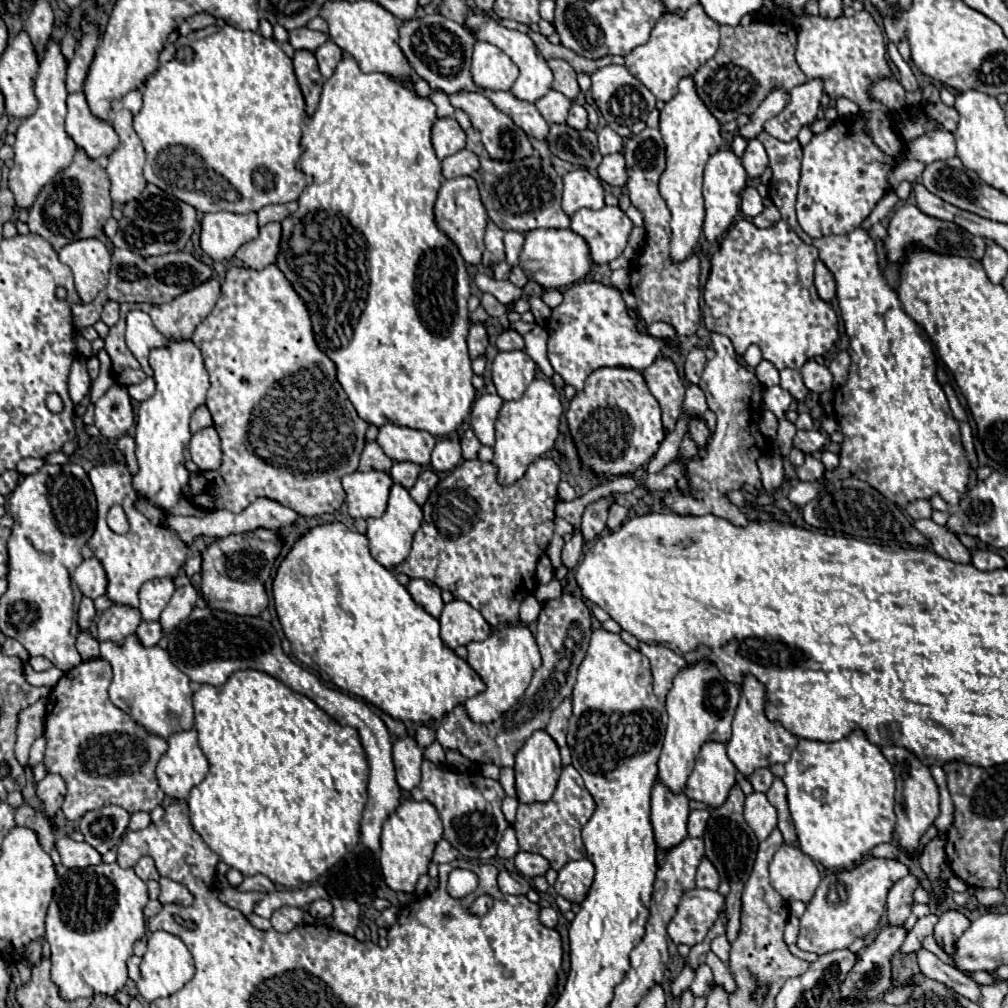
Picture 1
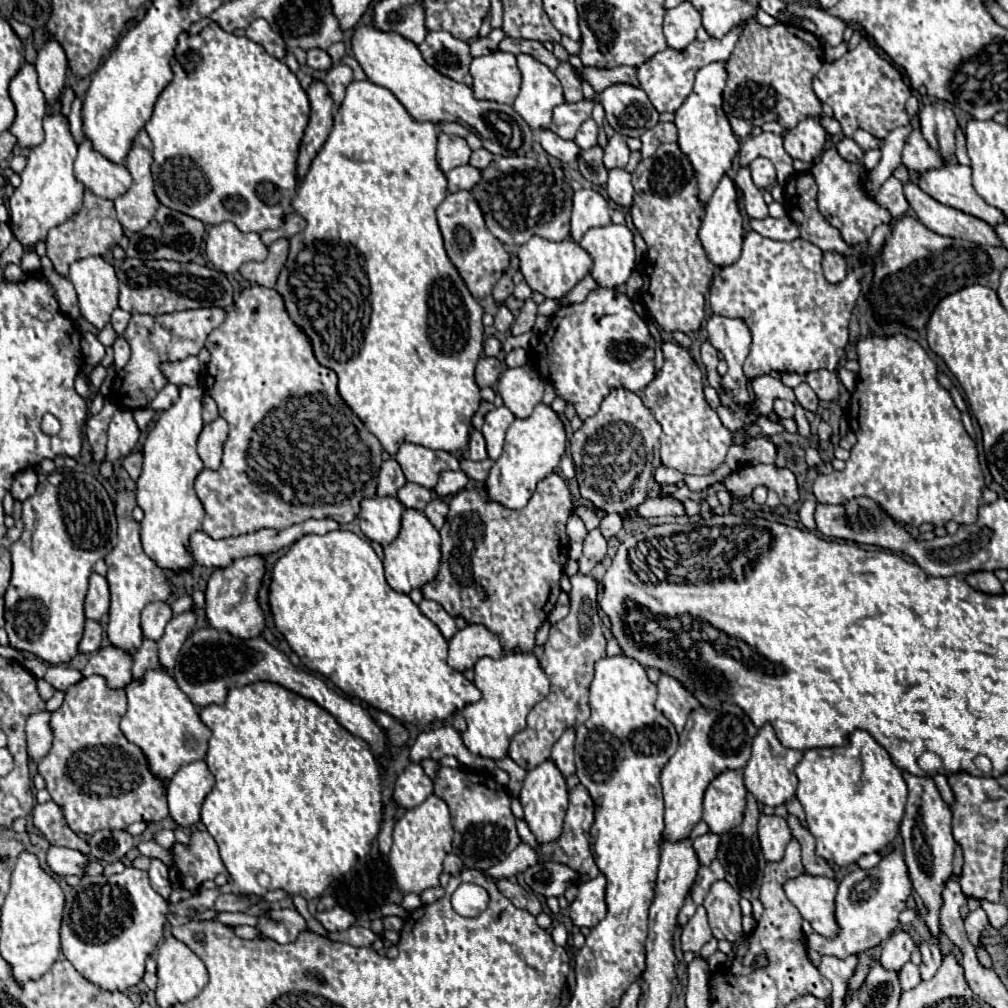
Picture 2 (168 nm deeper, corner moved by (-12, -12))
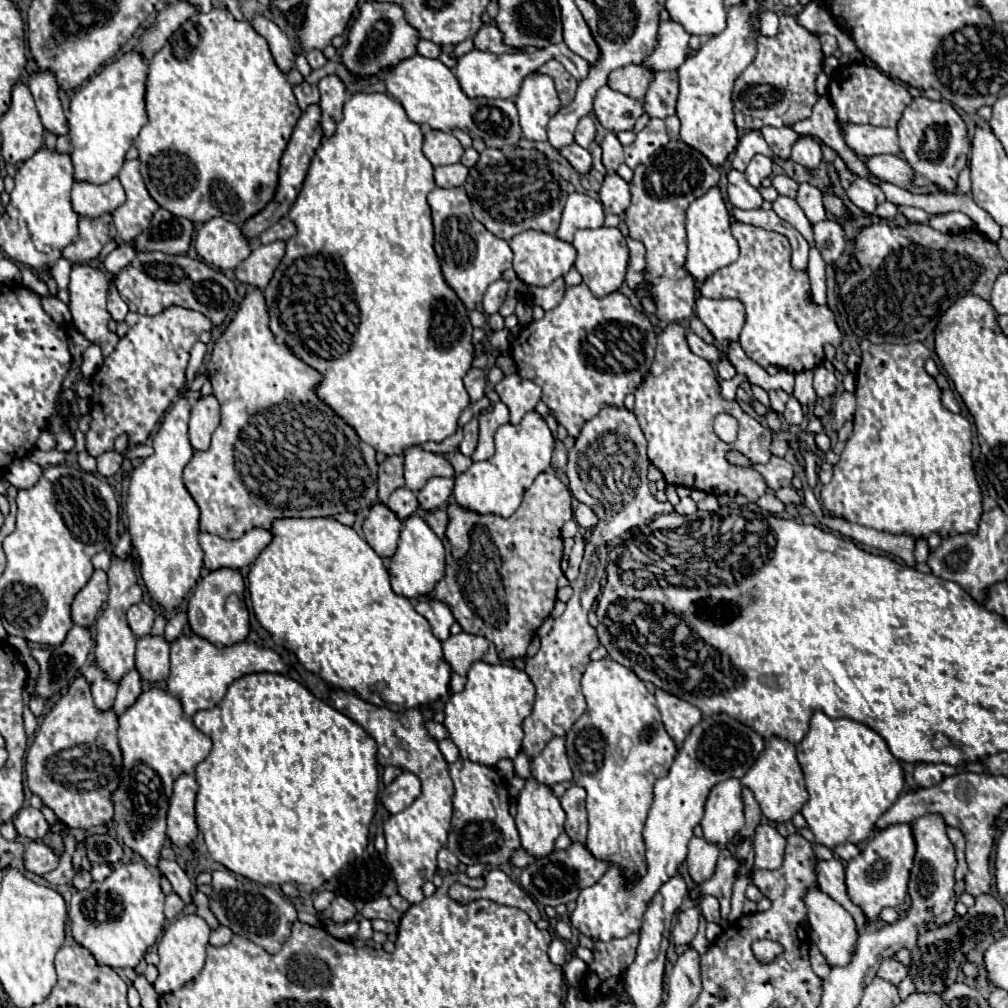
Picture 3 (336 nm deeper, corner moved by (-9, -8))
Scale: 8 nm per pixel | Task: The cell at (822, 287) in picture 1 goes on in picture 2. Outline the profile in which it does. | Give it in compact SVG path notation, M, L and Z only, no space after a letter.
M826 252L824 260L822 260L822 272L824 272L824 278L830 284L842 282L846 278L846 260L842 256L838 256L838 254Z

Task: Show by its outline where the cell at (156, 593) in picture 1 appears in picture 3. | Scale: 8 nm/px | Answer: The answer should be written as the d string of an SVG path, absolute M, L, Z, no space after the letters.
M145 602L133 604L133 606L127 610L129 628L131 628L131 632L133 632L137 638L143 638L145 634L149 634L151 626L153 626L153 620L155 620L155 610L153 610L149 604L145 604Z

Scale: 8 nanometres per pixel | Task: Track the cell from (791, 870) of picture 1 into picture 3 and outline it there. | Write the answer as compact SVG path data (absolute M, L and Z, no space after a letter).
M813 888L805 894L805 904L807 904L807 910L809 910L811 940L819 948L819 952L825 956L827 966L831 966L831 968L847 966L851 962L853 950L857 948L857 938L859 938L859 932L855 928L855 922L853 922L851 914L841 904L833 902L833 898L829 898L819 888Z

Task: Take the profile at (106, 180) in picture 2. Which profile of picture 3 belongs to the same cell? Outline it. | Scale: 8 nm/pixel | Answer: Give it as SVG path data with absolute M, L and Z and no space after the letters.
M117 178L103 186L87 182L75 182L71 190L71 206L79 216L99 218L101 214L113 214L125 202L125 190Z

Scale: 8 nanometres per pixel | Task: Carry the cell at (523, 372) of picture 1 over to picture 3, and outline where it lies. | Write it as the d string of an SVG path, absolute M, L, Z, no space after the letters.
M519 374L505 376L497 386L495 392L499 394L501 402L511 412L511 424L519 424L523 416L531 410L535 410L537 402L541 400L541 388L525 378L519 378Z

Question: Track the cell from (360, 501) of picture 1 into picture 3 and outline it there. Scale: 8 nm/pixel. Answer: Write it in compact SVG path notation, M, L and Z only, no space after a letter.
M377 502L377 504L373 504L371 514L363 522L363 532L365 532L367 544L381 558L389 558L389 556L393 556L393 550L397 550L401 520L385 504Z

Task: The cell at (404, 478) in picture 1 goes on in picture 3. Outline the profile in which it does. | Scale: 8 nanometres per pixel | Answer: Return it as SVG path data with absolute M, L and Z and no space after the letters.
M399 488L387 500L387 508L393 510L399 520L405 520L405 518L409 518L409 514L417 512L419 502L417 502L417 496L409 488Z

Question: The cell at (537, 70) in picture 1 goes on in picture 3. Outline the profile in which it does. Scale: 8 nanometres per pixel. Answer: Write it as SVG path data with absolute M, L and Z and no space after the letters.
M529 74L521 84L515 104L521 118L523 138L545 142L547 140L545 126L549 118L557 114L557 110L561 108L553 80L549 76Z

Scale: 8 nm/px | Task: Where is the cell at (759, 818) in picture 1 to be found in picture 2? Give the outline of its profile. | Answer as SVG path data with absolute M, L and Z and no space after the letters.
M762 814L758 820L758 836L760 846L766 860L780 860L784 856L786 844L792 840L790 828L782 816L766 816Z

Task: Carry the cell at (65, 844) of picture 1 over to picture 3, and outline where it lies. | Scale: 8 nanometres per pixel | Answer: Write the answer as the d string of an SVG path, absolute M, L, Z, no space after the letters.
M41 840L29 842L29 844L25 844L23 864L33 874L45 874L45 872L51 872L59 866L59 856L53 848L43 844Z

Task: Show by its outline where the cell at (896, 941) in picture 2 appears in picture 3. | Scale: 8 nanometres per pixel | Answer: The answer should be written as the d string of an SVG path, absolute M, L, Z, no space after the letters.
M891 956L891 958L883 960L883 964L879 966L879 972L877 972L877 974L879 974L883 980L891 982L893 986L899 986L899 982L907 976L907 968Z

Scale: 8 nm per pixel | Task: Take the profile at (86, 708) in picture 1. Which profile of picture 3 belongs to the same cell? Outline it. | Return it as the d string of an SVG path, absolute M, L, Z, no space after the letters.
M83 676L73 680L67 694L61 696L43 718L27 750L25 774L29 790L37 794L65 826L89 830L91 826L109 824L113 820L111 794L121 780L117 716L113 710L101 714L95 710L89 684Z

